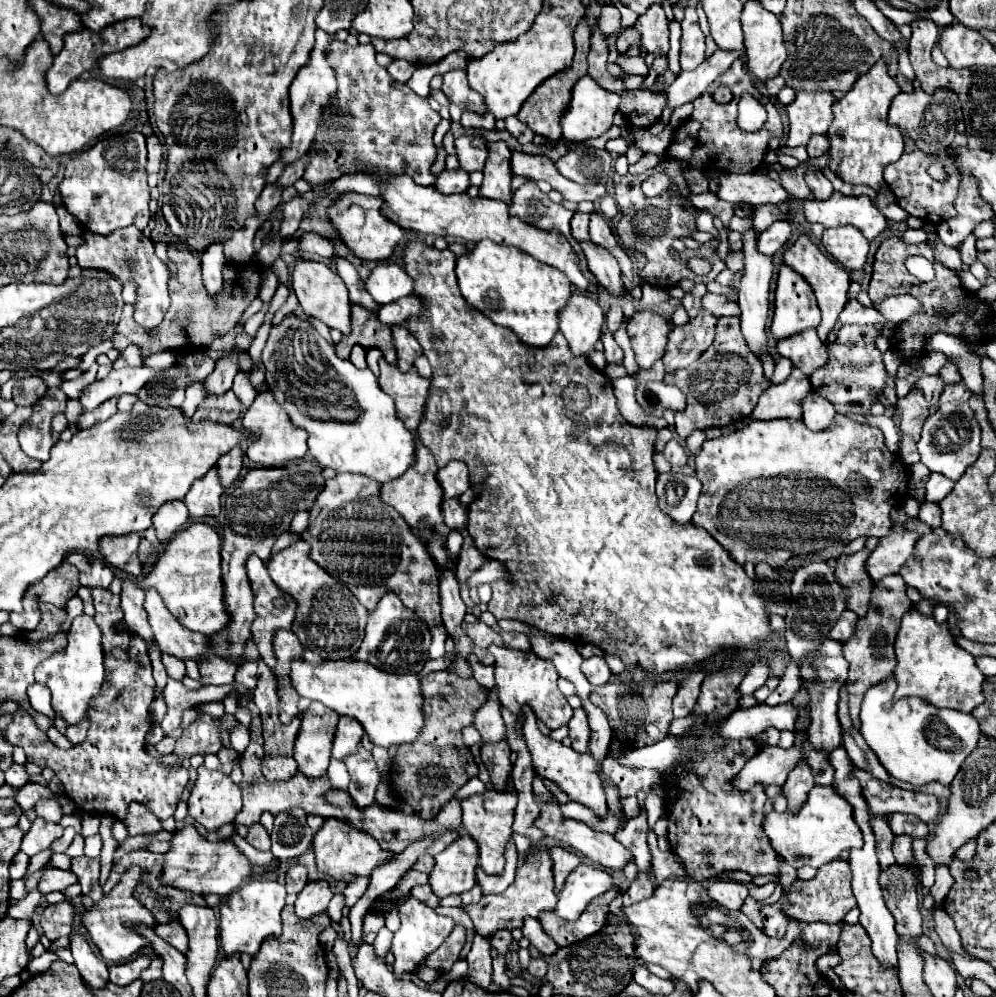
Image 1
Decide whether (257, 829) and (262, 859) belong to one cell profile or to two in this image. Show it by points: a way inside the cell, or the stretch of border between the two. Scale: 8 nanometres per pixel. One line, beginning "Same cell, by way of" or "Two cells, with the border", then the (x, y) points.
Two cells, with the border (246, 839), (246, 842), (248, 842), (248, 844), (251, 844), (254, 848), (256, 848), (256, 850), (271, 850)

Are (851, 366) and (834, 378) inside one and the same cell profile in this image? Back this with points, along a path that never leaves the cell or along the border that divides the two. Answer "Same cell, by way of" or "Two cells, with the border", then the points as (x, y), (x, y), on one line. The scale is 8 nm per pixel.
Same cell, by way of (843, 375)

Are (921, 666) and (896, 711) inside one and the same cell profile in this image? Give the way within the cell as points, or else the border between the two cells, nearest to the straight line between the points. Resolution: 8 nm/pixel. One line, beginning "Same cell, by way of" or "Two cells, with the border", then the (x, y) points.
Two cells, with the border (893, 677), (897, 684), (897, 690), (893, 693), (894, 700), (918, 697), (924, 699), (932, 706), (937, 706), (939, 709), (949, 708), (959, 711)

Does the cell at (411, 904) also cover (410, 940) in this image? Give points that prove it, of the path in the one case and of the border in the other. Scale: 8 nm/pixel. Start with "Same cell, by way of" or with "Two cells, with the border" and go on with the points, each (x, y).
Same cell, by way of (419, 921)

